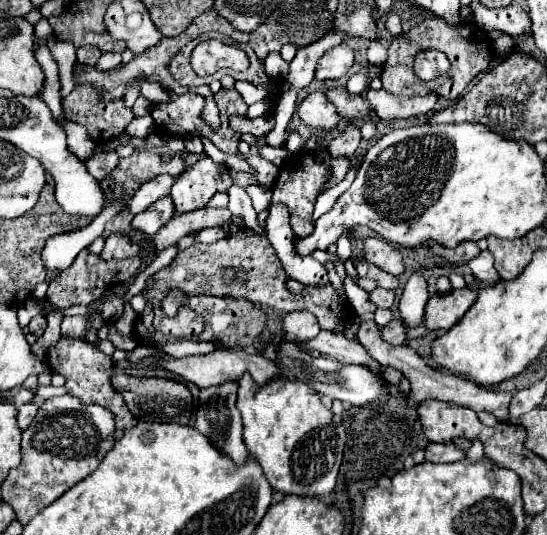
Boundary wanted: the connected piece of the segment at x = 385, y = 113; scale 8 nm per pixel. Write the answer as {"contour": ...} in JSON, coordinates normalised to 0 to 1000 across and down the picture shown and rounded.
{"contour":[[[673,168],[669,187],[684,202],[695,224],[728,224],[728,221],[750,221],[750,217],[775,217],[782,213],[793,194],[801,191],[797,176],[786,179],[717,179],[706,168]]]}

